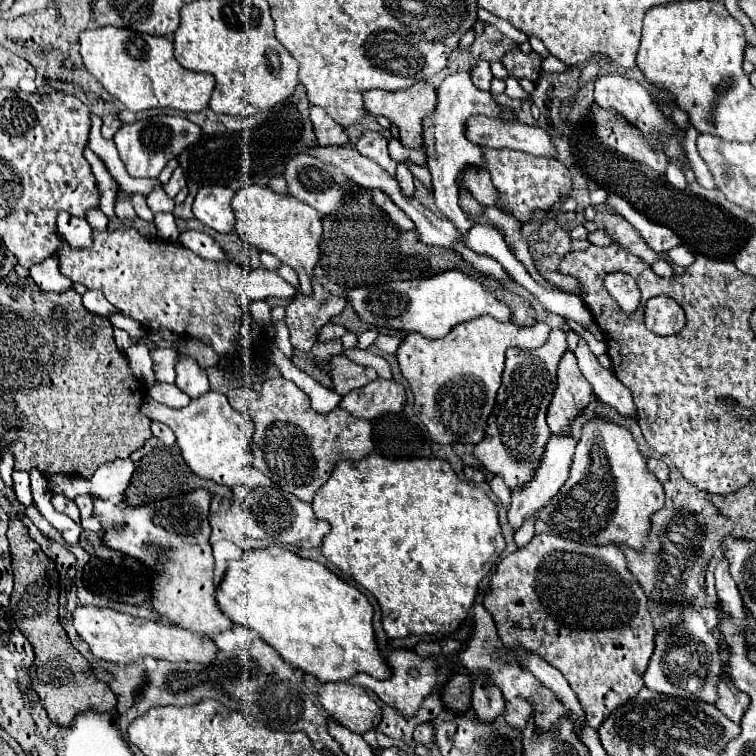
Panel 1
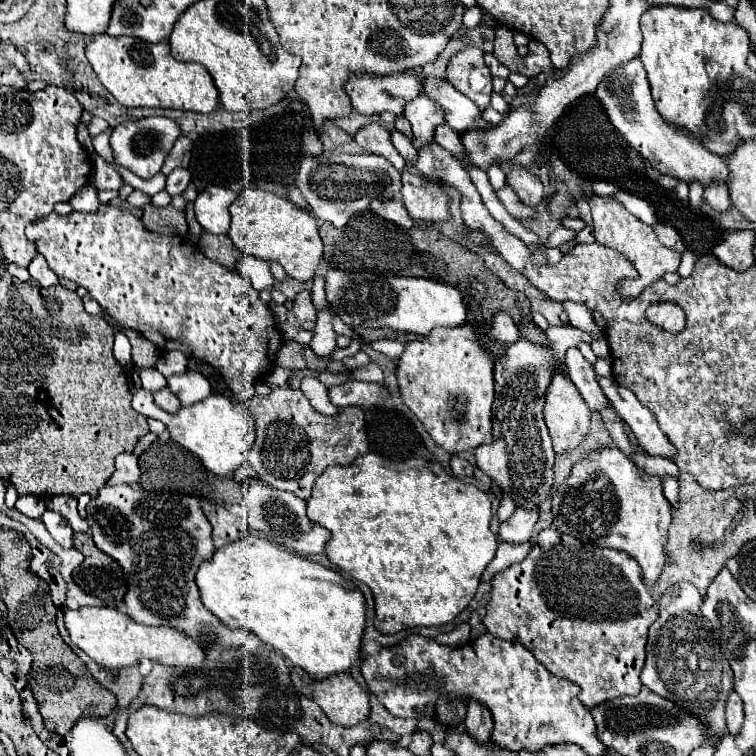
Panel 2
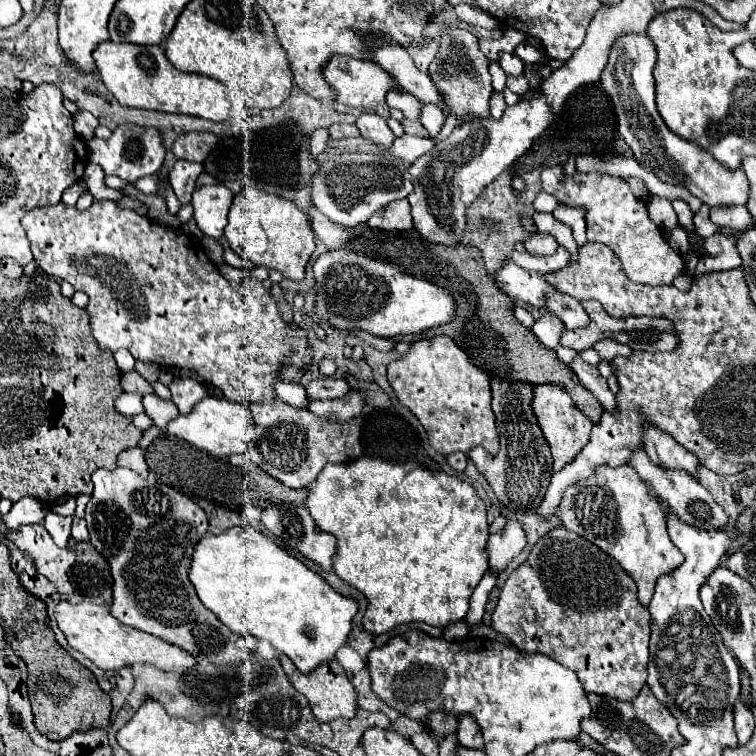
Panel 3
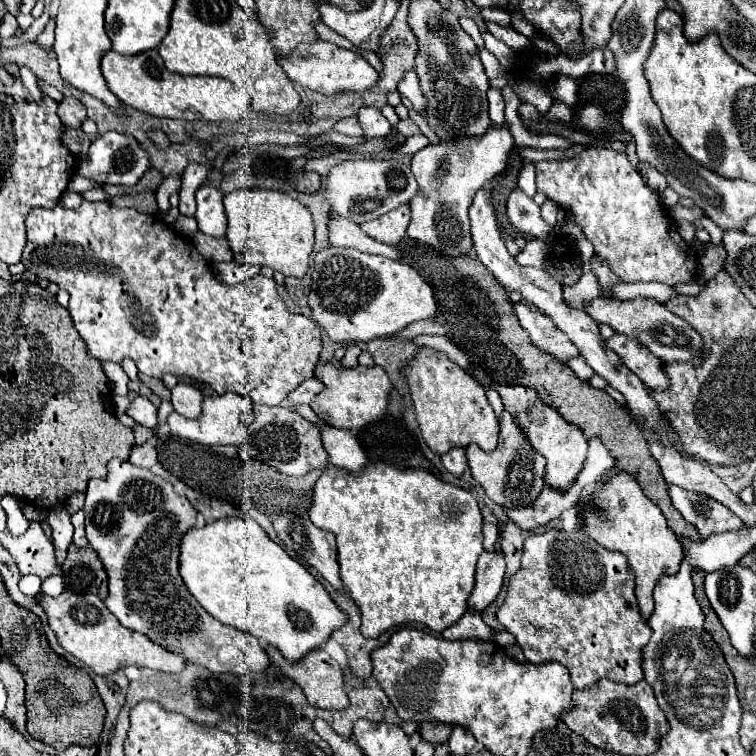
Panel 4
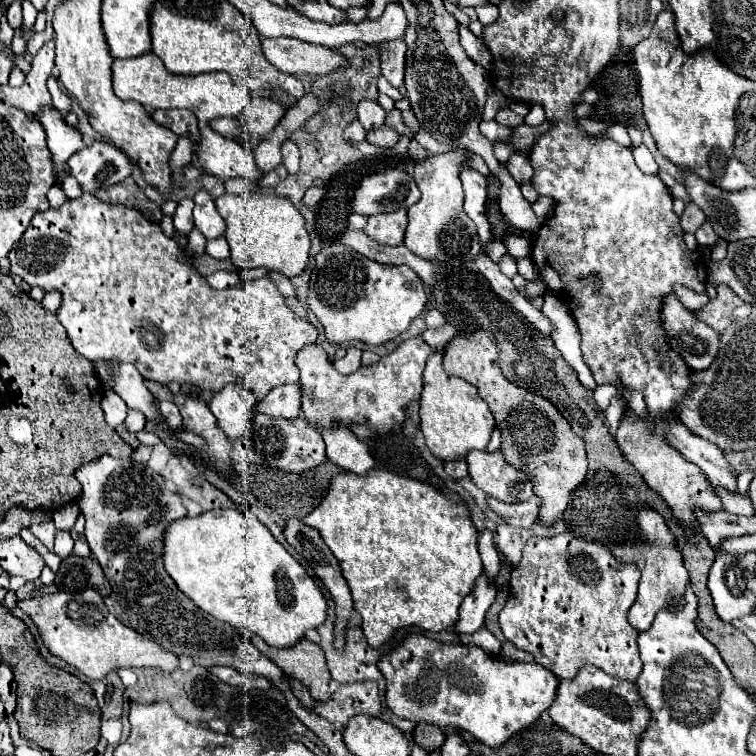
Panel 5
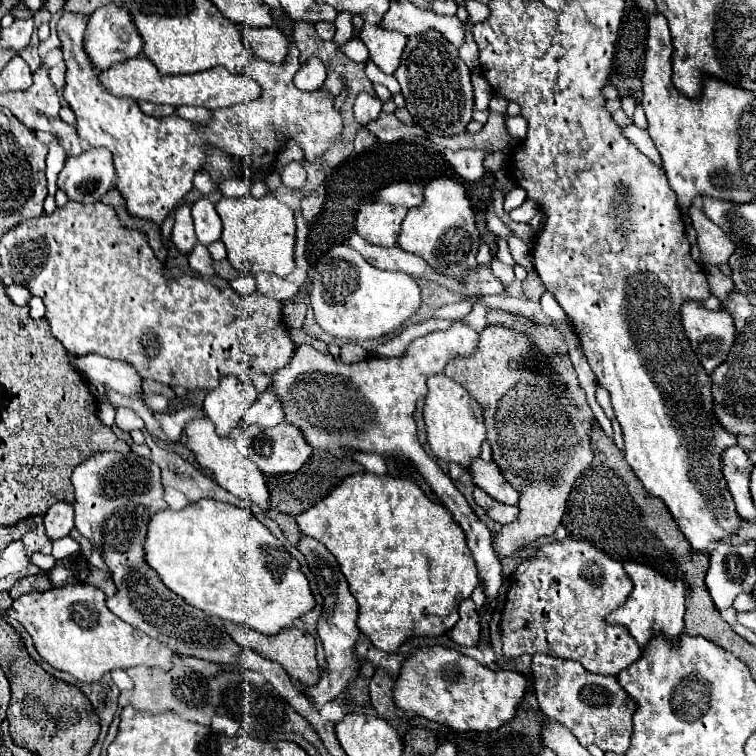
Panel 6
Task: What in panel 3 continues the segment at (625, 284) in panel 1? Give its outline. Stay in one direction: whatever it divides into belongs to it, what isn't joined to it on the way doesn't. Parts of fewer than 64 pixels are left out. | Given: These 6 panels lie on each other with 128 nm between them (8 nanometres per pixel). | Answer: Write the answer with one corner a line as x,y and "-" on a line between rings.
546,166
542,170
542,188
544,192
556,196
560,204
566,206
584,206
586,212
586,236
588,242
602,242
614,250
620,258
622,268
632,282
638,284
672,284
672,280
684,272
684,258
674,252
664,238
664,230
656,226
648,214
642,200
634,198
630,188
620,176
608,174
580,174
574,172
564,184
560,166

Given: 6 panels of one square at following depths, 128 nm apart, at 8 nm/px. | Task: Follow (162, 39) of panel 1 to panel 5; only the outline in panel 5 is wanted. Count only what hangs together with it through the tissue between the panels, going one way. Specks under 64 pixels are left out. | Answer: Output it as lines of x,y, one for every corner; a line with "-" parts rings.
142,54
138,58
114,60
112,62
112,84
114,94
122,100
136,100
142,106
152,106
154,110
172,110
186,108
198,120
214,120
222,116
238,118
242,110
250,104
250,96
246,88
232,84
232,78
226,72
212,74
196,74
196,76
178,76
170,74
162,60
156,54

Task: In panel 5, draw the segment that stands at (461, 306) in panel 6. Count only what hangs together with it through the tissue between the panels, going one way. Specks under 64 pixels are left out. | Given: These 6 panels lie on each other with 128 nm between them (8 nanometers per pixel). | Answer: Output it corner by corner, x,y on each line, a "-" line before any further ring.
432,308
424,314
424,322
426,322
426,328
440,328
446,324
447,320
438,310

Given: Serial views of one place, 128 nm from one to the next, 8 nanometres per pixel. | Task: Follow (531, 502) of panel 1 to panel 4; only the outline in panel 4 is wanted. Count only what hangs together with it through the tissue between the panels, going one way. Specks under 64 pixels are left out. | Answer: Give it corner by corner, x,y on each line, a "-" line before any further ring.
484,550
482,556
478,558
478,568
476,568
476,586
474,592
470,596
470,608
482,612
488,604
492,604
502,588
502,580
504,580
504,572
506,572
506,560
504,560
504,552
488,552

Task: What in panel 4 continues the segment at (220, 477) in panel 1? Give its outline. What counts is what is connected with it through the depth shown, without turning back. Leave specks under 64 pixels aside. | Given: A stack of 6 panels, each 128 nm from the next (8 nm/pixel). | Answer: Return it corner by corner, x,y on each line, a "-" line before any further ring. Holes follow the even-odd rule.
130,392
130,394
126,394
126,396
114,396
114,406
116,406
116,410
118,410
120,414
126,414
128,406
132,404
132,400
134,400
136,396
138,396
136,392
-
236,392
222,394
216,398
204,398
202,414
196,420
184,418
178,412
172,412
168,416
170,434
176,438
184,438
190,442
206,444
206,446
242,446
248,440
248,426
252,424
252,402
246,396
240,396

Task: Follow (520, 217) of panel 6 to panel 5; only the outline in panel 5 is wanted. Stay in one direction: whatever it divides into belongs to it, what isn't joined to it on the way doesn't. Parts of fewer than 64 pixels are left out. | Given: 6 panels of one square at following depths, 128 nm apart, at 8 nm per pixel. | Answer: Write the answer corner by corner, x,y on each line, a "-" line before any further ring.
540,196
532,206
534,206
534,212
536,212
540,224
544,226
550,220
552,212
554,212
554,200
548,198
548,196

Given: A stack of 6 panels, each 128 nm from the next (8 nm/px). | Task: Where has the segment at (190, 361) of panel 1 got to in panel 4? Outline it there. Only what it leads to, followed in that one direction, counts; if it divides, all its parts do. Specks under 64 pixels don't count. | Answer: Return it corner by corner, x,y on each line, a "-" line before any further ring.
176,384
172,390
172,404
174,410
186,418
198,418
200,416
200,404
202,404
202,394
196,390
192,384

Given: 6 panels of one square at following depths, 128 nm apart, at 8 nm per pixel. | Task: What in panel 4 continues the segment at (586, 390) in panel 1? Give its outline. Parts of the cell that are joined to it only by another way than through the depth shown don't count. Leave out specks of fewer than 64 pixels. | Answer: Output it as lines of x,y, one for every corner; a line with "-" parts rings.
494,384
494,388
498,390
498,394
504,402
504,408
508,408
512,414
516,414
516,420
528,432
528,440
532,440
532,446
544,454
544,458
546,458
546,484
554,486
554,488
570,486
572,480
576,478
576,474
582,470
582,464
586,460
588,440
586,440
584,432
578,426
564,420
554,408
544,404
534,388
496,386
496,384

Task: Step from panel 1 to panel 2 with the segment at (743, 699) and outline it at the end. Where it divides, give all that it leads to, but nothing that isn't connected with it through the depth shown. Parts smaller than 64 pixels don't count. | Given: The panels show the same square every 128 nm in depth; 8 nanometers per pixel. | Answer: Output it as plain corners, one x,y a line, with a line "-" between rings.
732,692
726,700
726,730
730,734
736,734
740,730
744,722
744,708
742,708
742,700
736,692

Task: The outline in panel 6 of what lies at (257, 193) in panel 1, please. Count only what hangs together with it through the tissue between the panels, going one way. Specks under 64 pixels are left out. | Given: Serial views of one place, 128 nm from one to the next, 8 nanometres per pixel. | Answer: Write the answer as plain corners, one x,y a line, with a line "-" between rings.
272,192
264,198
254,198
252,194
242,196
242,198
222,198
216,204
216,212
220,214
224,222
222,242
226,244
228,260
236,270
248,272
248,274
266,270
278,276
288,276
296,268
294,210
278,202
272,196

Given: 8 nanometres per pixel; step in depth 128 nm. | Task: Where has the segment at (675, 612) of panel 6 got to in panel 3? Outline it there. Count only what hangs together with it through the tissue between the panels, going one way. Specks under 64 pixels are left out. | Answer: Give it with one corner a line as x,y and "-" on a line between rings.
602,464
590,478
568,486
558,506
558,516
566,530
590,540
626,568
638,586
642,604
650,602
656,580
684,562
682,552
668,536
662,504
628,464
614,468

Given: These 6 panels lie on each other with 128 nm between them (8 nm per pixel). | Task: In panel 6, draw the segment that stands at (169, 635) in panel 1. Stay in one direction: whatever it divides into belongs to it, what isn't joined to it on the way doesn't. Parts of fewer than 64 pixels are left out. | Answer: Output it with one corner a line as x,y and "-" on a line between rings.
62,586
48,592
32,592
16,598
12,608
6,612
10,618
22,622
26,632
32,636
38,654
54,668
70,672
80,682
98,682
104,674
116,668
132,666
154,666
162,670
172,668
174,652
144,636
144,632
116,618
104,604
104,592
94,586

